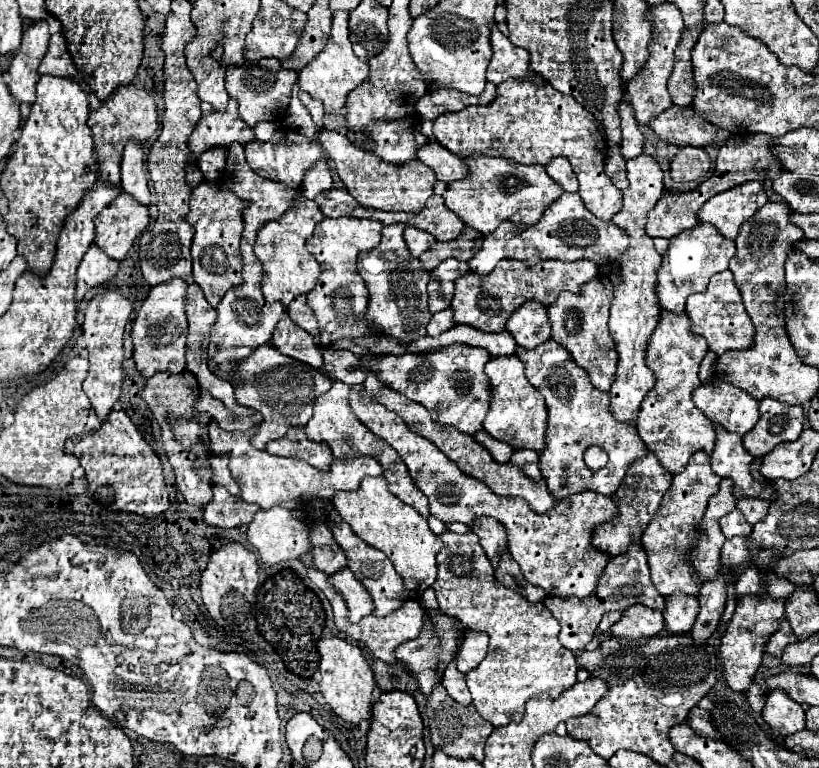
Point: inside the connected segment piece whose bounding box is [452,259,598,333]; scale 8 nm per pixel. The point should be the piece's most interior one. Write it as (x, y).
(484, 302)

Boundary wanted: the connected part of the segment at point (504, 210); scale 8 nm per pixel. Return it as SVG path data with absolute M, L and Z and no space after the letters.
M482 155L474 157L474 159L466 159L466 165L470 167L470 175L462 181L454 181L448 185L448 191L444 195L446 199L446 207L452 209L454 213L460 215L460 219L464 219L464 223L484 235L492 233L502 221L510 219L518 225L532 225L538 223L538 219L542 217L542 213L546 211L546 207L550 207L558 195L564 193L564 189L554 183L554 179L550 179L550 175L546 173L544 167L526 167L520 163L514 163L510 159L502 159L502 157L486 157L482 159Z

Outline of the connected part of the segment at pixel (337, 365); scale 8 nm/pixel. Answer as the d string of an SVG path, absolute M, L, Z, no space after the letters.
M324 349L324 367L332 379L338 379L348 385L364 383L366 373L360 367L358 357L352 351L344 349Z

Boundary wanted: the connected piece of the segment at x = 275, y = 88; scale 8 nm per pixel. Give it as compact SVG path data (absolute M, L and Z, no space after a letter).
M260 59L260 61L248 61L242 67L228 69L226 73L226 91L234 101L238 101L240 119L254 127L260 121L284 121L290 105L292 87L296 83L296 71L288 71L282 67L280 59Z

